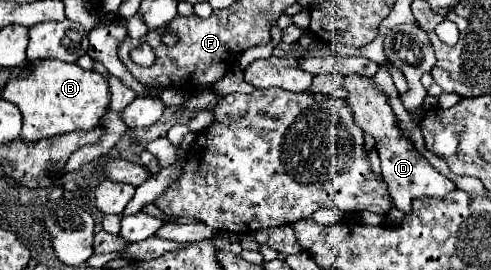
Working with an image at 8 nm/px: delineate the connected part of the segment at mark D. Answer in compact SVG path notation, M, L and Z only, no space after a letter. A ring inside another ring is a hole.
M347 76L345 88L349 92L349 106L353 110L355 122L357 126L363 128L363 132L371 134L375 138L375 146L379 150L381 156L381 170L383 170L383 180L389 186L389 196L393 198L395 208L403 210L405 214L409 214L411 210L411 200L415 198L423 198L423 196L437 196L437 198L445 198L449 192L455 192L457 186L453 180L449 180L447 176L439 174L415 148L413 144L405 138L405 134L399 130L397 118L387 102L387 98L377 92L371 84L371 78L365 76Z

